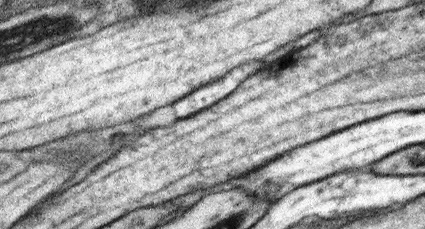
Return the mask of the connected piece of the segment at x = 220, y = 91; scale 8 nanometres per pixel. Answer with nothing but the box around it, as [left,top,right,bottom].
[172,61,260,119]

